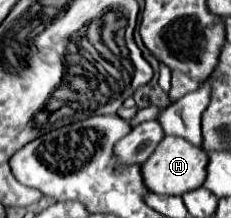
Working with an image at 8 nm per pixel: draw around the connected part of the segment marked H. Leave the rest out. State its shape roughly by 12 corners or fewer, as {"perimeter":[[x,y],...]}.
{"perimeter":[[165,136],[141,172],[151,192],[203,186],[209,156]]}

